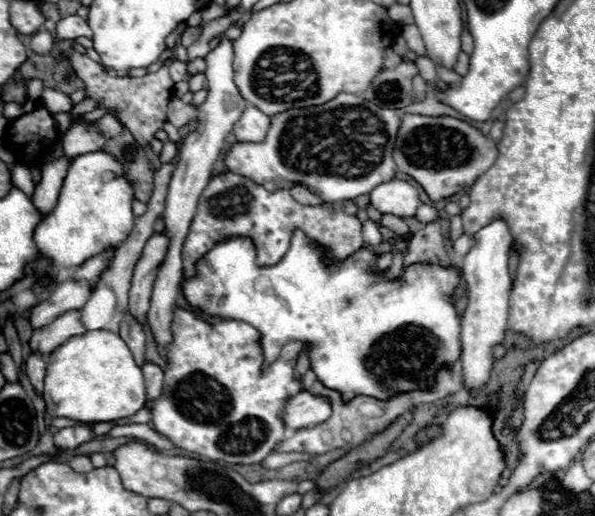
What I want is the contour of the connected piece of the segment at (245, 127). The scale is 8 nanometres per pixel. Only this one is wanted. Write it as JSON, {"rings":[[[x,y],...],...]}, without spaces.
{"rings":[[[247,107],[241,115],[241,119],[233,125],[233,135],[237,141],[263,141],[265,133],[269,129],[269,117],[257,107]]]}

